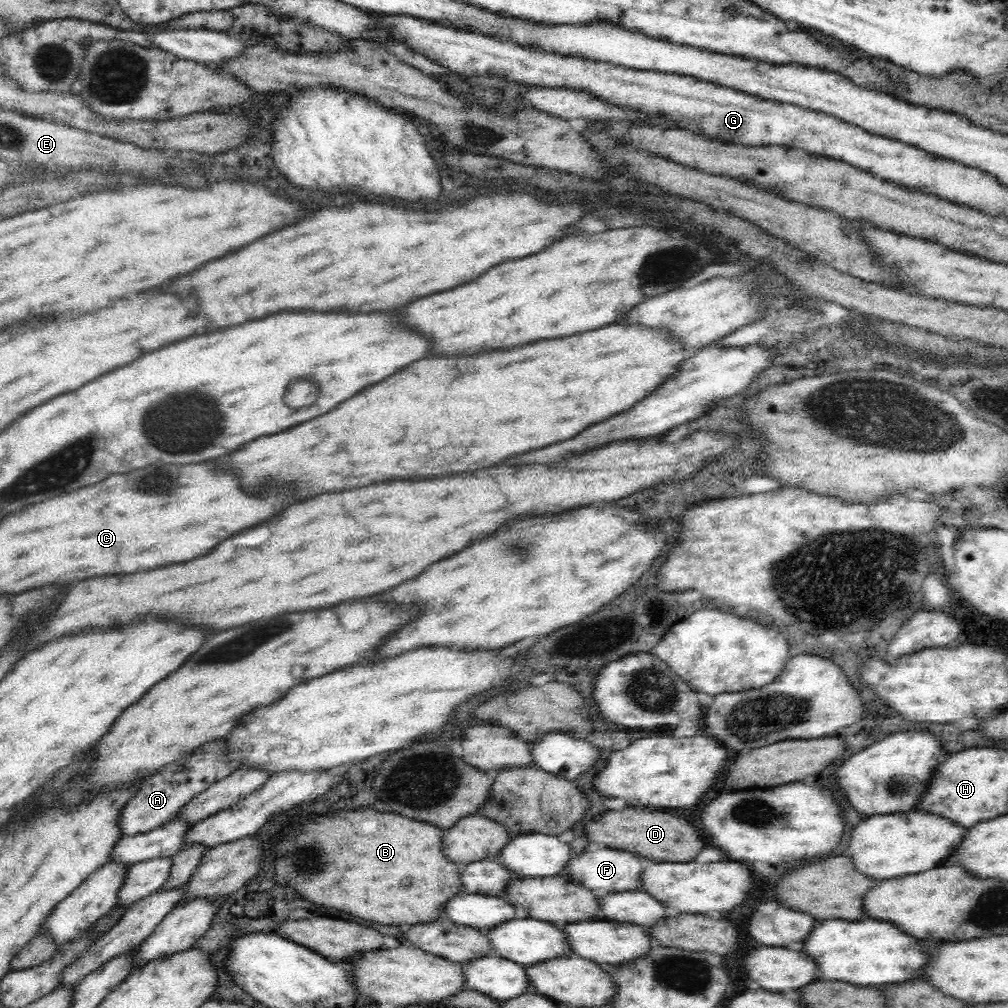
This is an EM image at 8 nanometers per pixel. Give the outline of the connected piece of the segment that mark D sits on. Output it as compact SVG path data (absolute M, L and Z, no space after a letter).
M622 808L608 810L600 816L594 816L584 828L582 834L589 846L606 846L612 850L626 850L646 860L656 862L688 862L692 861L697 852L704 846L696 828L680 818L660 812L648 812L638 808Z

